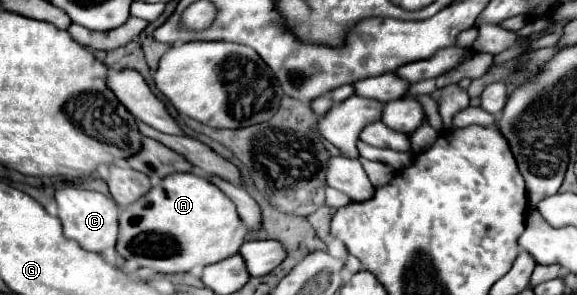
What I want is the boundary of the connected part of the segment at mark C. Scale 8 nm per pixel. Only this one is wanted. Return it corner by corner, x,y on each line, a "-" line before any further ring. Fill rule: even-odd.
61,188
55,192
55,200
59,206
59,220
63,226
63,234
69,240
75,240
81,248
89,252
103,252
117,244
117,214
119,208
113,204
111,196
101,192
81,190
81,188

